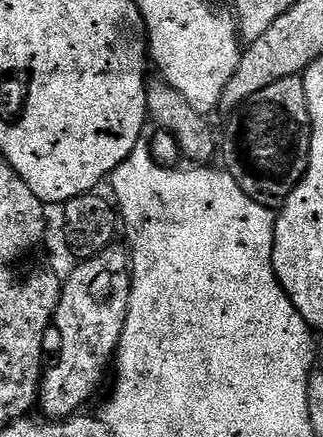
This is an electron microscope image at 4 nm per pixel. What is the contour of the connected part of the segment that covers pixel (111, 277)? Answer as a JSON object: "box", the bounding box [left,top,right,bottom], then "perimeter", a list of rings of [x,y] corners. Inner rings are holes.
{"box":[37,246,131,421],"perimeter":[[[112,246],[98,252],[89,259],[76,263],[75,269],[62,281],[63,293],[55,311],[54,331],[59,331],[59,357],[55,365],[44,371],[39,386],[37,408],[48,421],[65,420],[74,416],[91,400],[91,395],[99,388],[103,375],[108,375],[119,350],[119,343],[125,330],[125,318],[131,297],[131,257],[126,247]]]}

